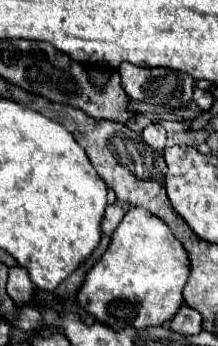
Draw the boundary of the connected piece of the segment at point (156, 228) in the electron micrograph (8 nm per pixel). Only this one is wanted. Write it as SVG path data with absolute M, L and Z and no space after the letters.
M130 208L124 218L120 220L118 228L112 234L108 250L102 254L102 258L86 272L84 282L80 290L76 292L76 304L98 324L104 324L112 330L122 330L128 326L134 326L138 330L150 328L150 326L162 326L166 324L182 306L182 288L188 280L188 256L182 248L182 244L174 238L170 228L154 218L154 214L146 212L144 208Z

